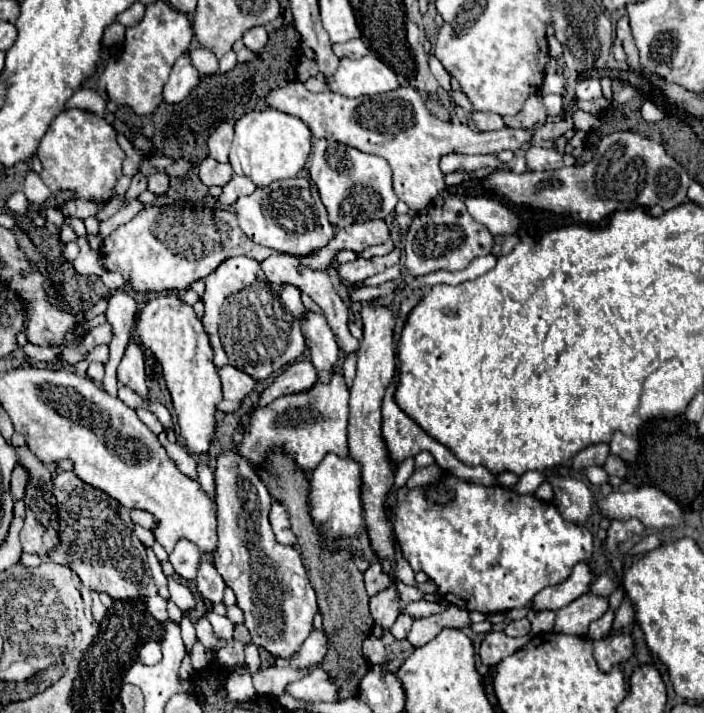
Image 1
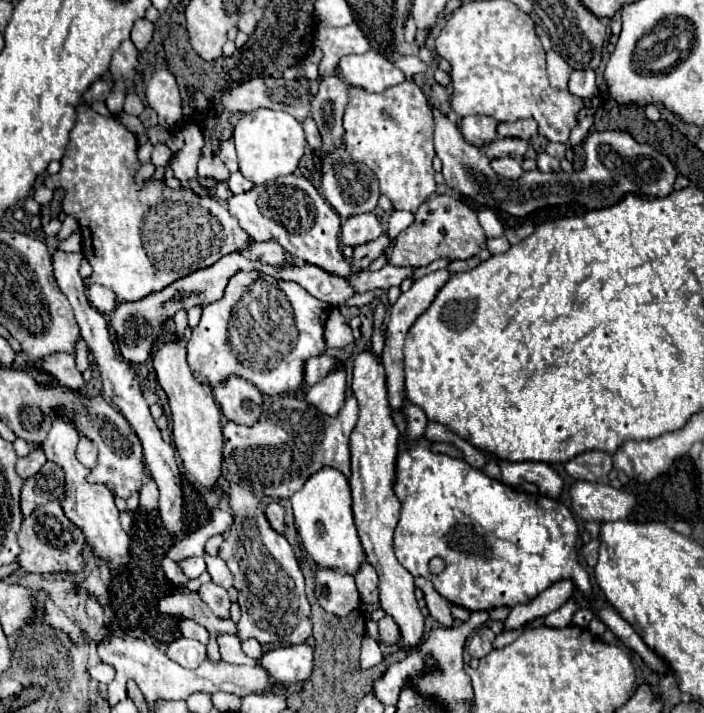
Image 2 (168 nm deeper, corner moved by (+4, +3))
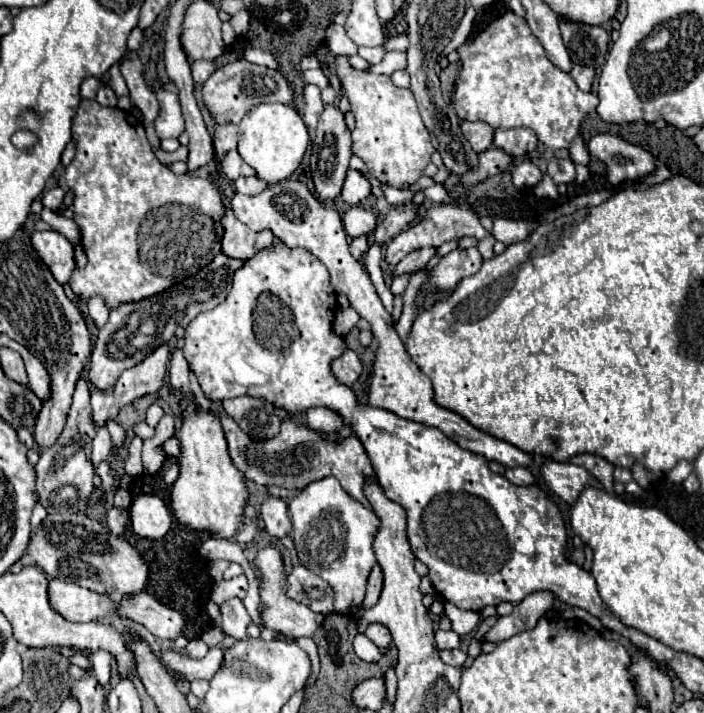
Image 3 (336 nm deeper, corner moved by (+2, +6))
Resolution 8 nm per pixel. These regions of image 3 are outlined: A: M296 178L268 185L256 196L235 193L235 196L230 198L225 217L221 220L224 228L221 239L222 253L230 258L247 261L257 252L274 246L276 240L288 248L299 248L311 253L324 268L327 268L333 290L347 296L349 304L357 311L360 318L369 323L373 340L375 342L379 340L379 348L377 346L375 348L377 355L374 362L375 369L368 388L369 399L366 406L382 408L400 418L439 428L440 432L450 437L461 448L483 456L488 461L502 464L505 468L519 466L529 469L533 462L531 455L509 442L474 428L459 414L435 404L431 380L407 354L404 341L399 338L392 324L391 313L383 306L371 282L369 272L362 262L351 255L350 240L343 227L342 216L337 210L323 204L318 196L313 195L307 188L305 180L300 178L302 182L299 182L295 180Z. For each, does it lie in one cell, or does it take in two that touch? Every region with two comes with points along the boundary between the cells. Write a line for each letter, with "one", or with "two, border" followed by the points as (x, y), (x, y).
A: two, border (228, 207), (237, 218), (251, 229), (255, 231), (267, 229), (275, 240)

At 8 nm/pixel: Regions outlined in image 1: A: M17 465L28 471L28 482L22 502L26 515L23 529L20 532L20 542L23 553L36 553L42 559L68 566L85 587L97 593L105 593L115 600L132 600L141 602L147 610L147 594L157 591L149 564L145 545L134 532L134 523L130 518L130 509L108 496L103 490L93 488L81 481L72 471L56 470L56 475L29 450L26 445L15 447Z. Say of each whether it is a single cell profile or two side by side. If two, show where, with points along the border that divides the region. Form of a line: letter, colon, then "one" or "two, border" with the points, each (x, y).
A: two, border (54, 475), (52, 487), (56, 501), (58, 530), (57, 541), (47, 553), (47, 557)

